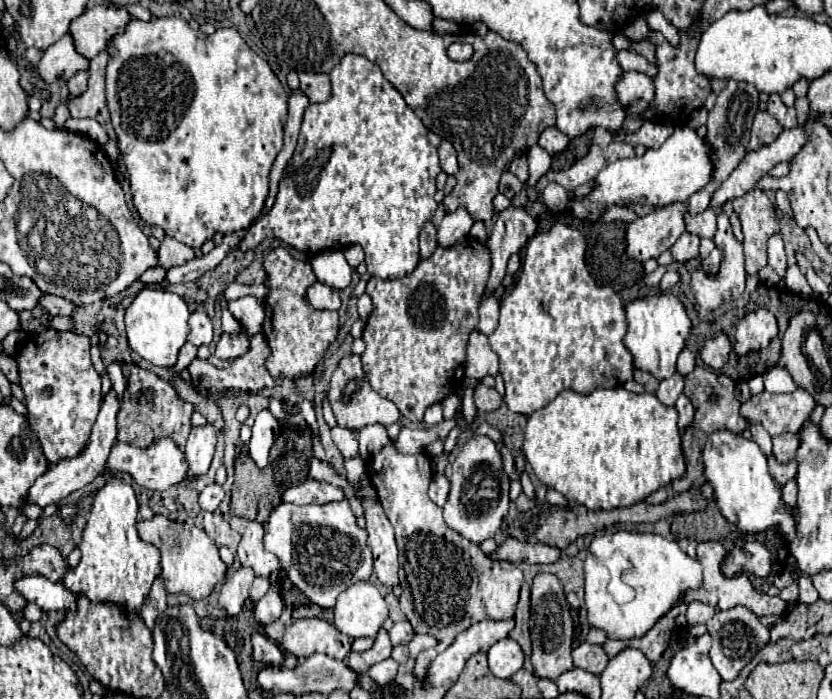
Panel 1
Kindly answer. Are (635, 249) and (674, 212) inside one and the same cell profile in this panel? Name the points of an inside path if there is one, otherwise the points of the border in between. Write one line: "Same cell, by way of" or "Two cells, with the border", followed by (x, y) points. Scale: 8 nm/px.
Same cell, by way of (666, 214)

